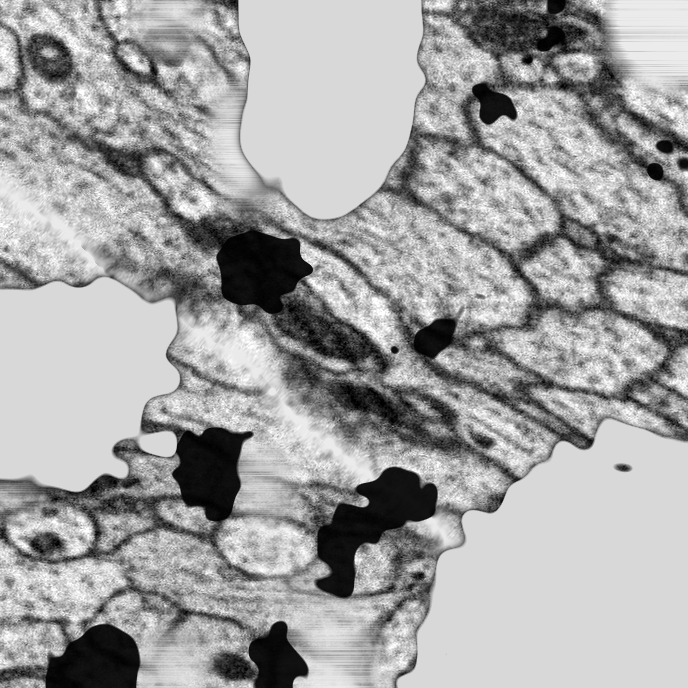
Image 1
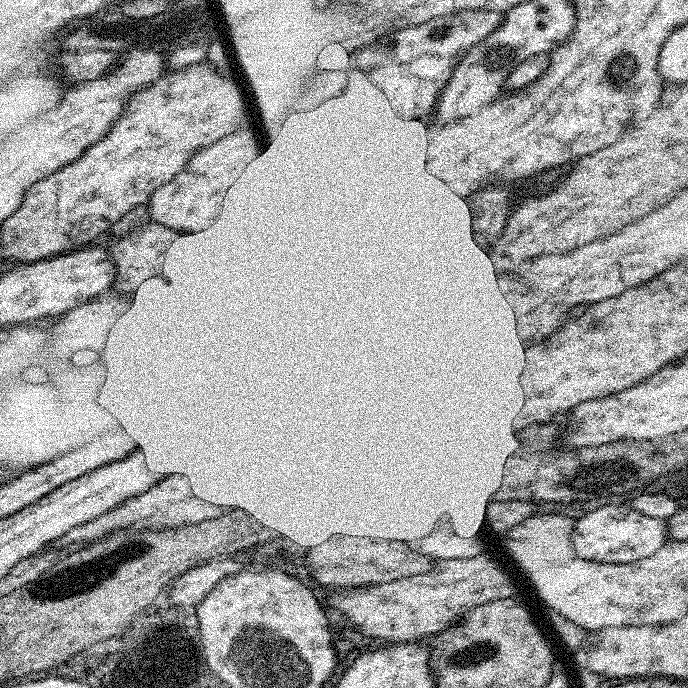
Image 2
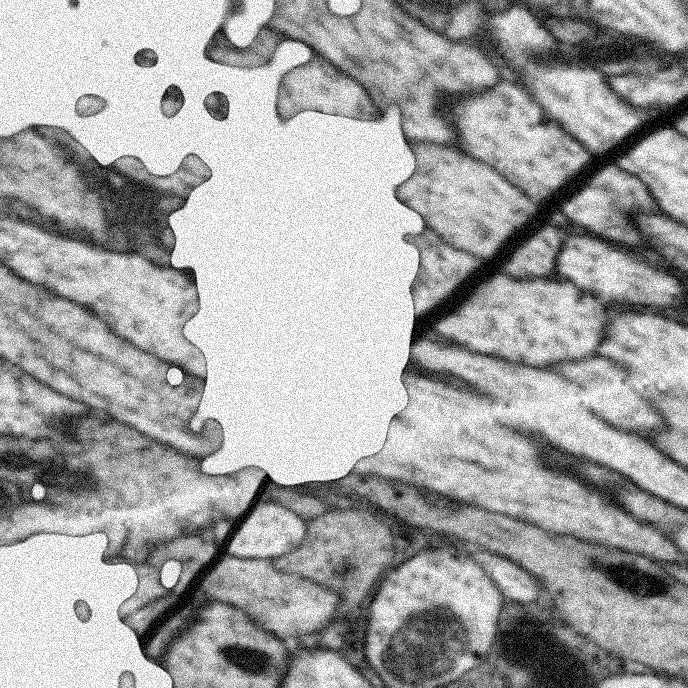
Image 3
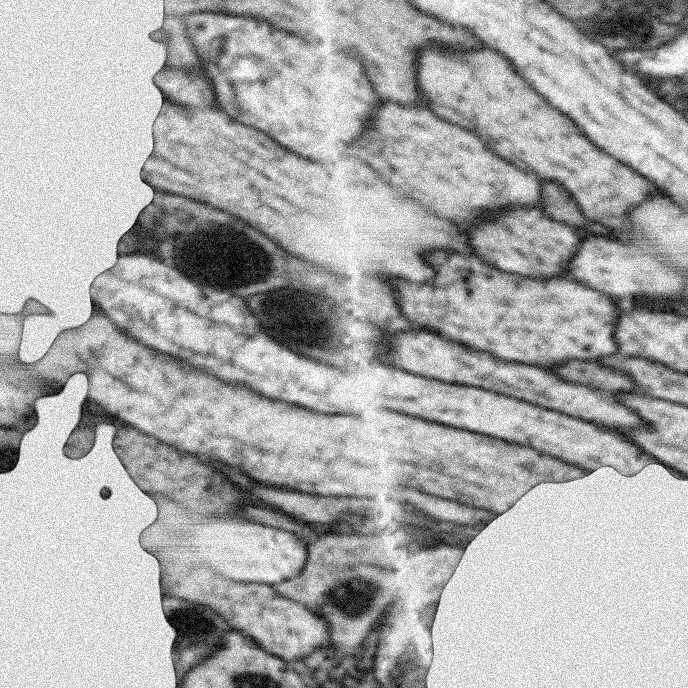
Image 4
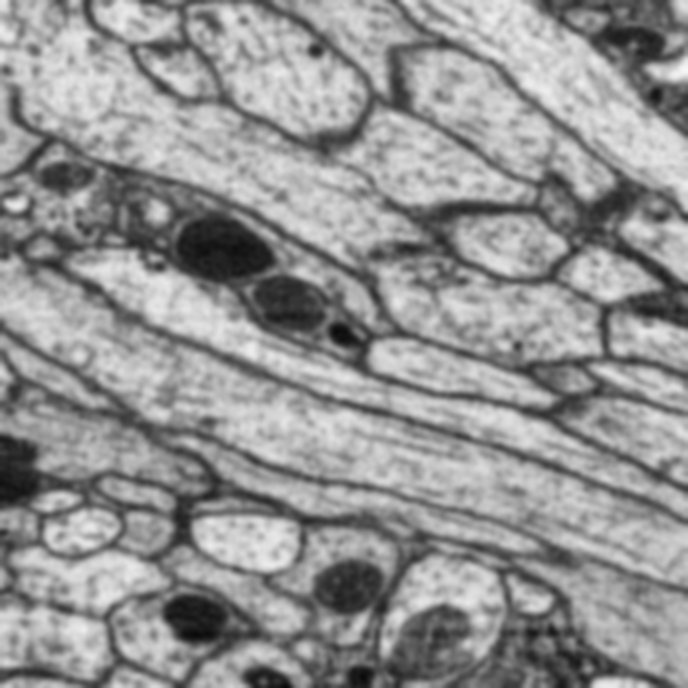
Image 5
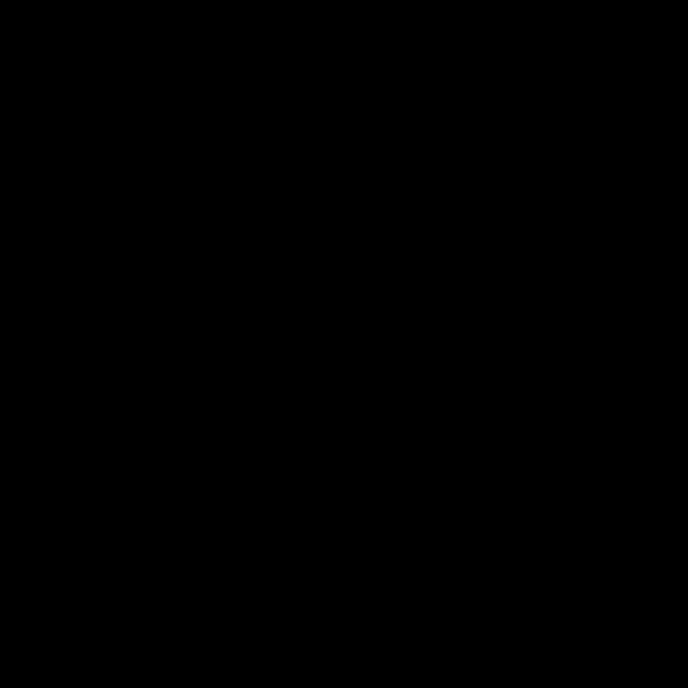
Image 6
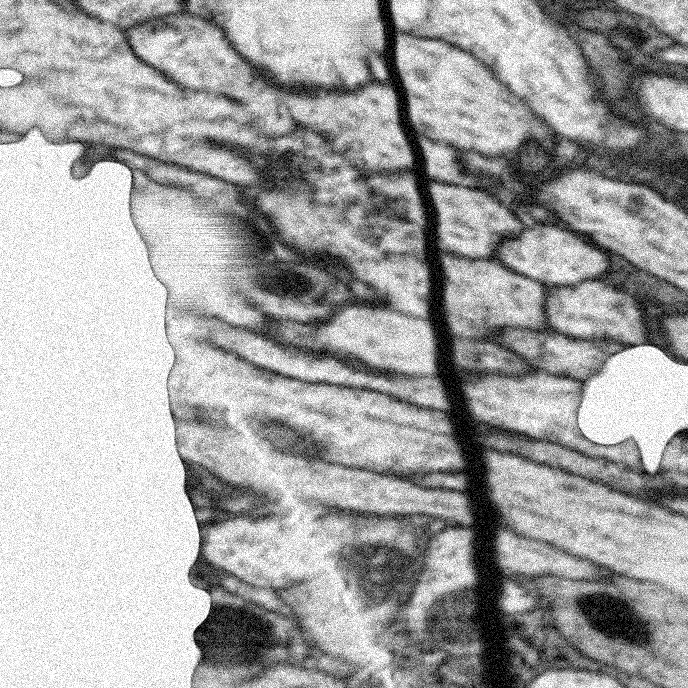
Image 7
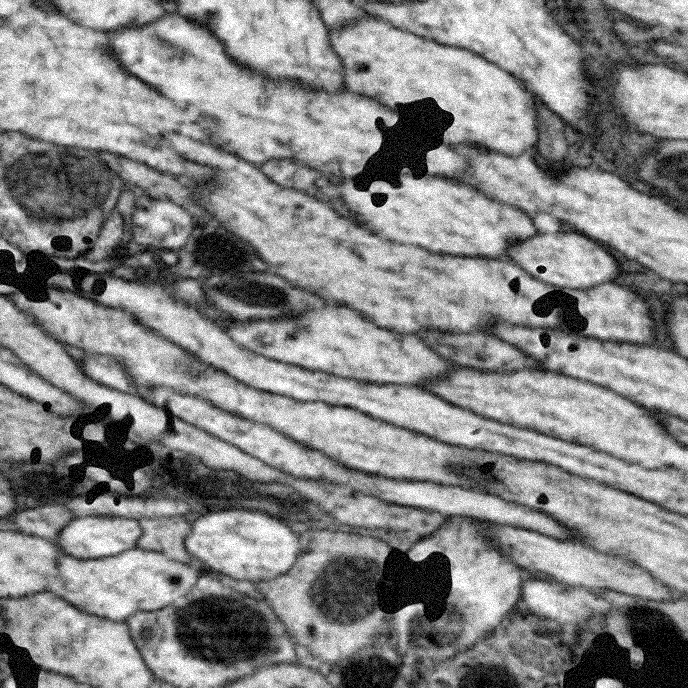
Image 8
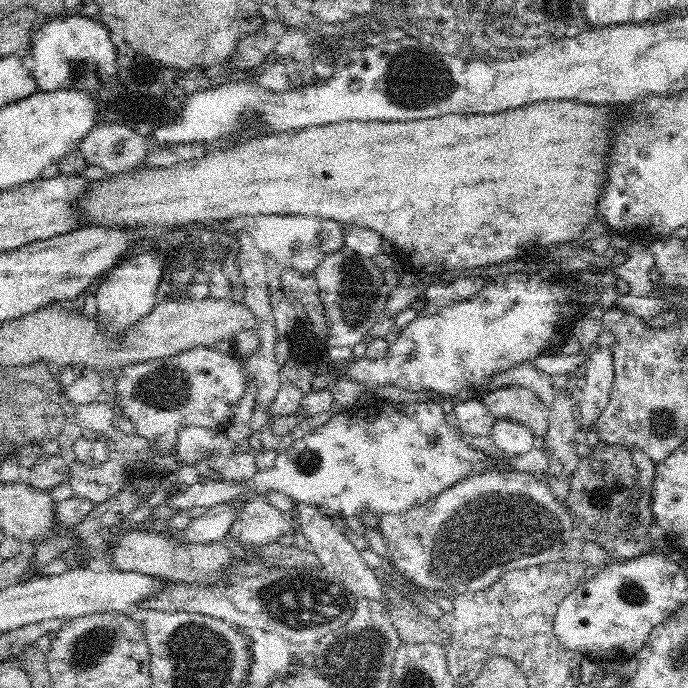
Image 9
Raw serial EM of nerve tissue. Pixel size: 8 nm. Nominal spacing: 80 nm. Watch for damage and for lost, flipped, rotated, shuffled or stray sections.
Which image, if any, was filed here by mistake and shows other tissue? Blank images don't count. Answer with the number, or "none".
9

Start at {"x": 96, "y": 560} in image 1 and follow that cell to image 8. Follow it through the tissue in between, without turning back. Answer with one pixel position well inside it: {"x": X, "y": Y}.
{"x": 139, "y": 581}

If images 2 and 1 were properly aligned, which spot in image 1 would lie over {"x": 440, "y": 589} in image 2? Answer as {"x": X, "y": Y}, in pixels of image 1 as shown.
{"x": 278, "y": 606}

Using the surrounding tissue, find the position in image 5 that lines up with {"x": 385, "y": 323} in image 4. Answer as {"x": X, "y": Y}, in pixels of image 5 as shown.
{"x": 388, "y": 334}

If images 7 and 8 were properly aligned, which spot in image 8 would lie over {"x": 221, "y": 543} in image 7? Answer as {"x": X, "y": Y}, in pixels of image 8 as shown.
{"x": 205, "y": 534}

